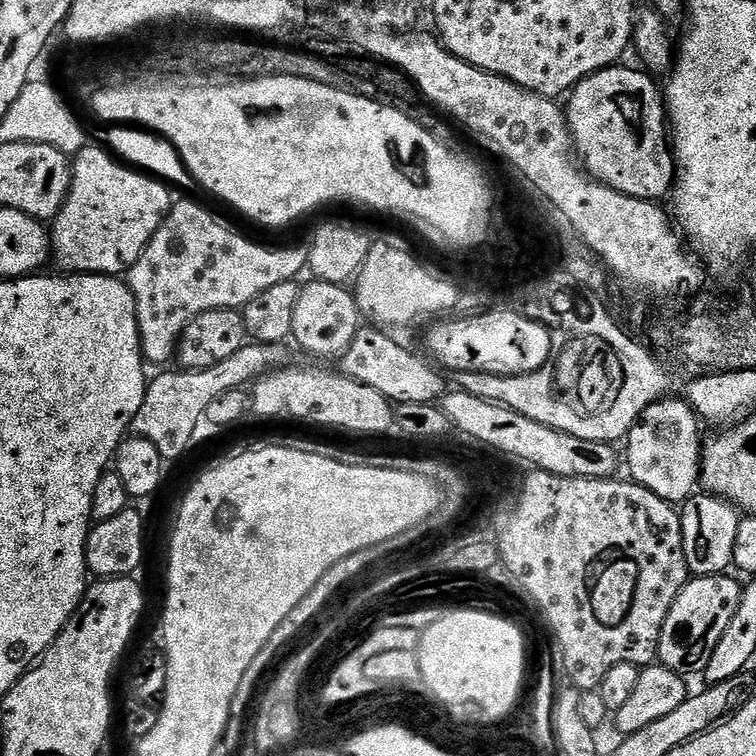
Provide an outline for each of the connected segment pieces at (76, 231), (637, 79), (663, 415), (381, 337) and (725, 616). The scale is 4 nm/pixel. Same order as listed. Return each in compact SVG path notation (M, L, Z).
M86 146L75 153L72 160L72 185L68 197L60 207L56 219L50 224L51 255L68 274L99 274L115 277L127 274L136 265L138 258L142 258L150 238L154 238L154 234L162 226L174 203L174 197L168 193L169 185L163 179L145 174L121 162L111 151L101 148Z
M613 66L587 76L567 97L566 119L572 147L583 171L608 188L639 200L660 202L671 193L676 179L676 161L670 147L670 129L666 119L666 101L661 89L647 71Z
M665 398L659 400L657 404L652 404L629 430L626 437L629 472L627 475L646 490L658 494L658 498L680 506L698 488L702 424L687 399L672 399Z
M376 326L361 327L352 345L339 357L339 371L351 380L362 382L362 386L371 386L378 390L378 394L396 404L428 406L439 401L446 391L444 380L439 376L441 373L427 359L424 361L422 357L407 352L398 341L391 340L387 335L391 336Z
M728 574L698 576L689 579L686 587L680 589L662 626L659 663L685 678L692 678L695 672L696 675L703 673L714 646L718 646L722 634L726 634L726 626L730 626L730 618L734 618L740 605L741 581L731 580L730 577Z

